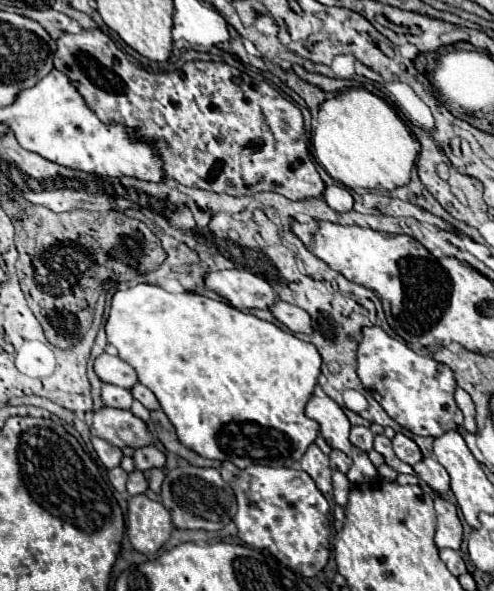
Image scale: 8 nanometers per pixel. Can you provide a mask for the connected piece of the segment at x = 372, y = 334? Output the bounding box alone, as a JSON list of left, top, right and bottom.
[356,327,464,437]

